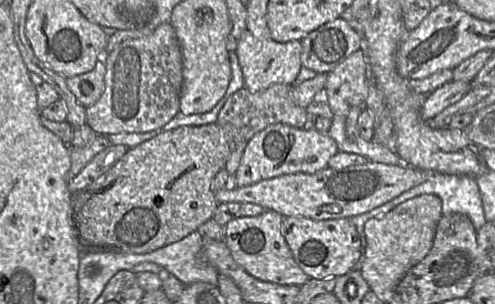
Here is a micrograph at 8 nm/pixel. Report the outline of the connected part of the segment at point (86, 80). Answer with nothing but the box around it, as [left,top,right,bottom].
[67,60,105,108]

